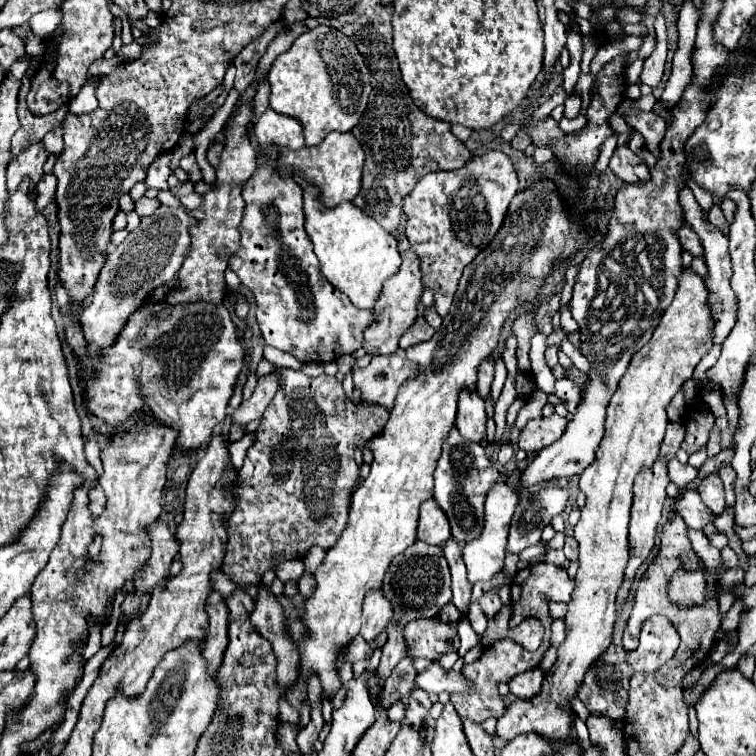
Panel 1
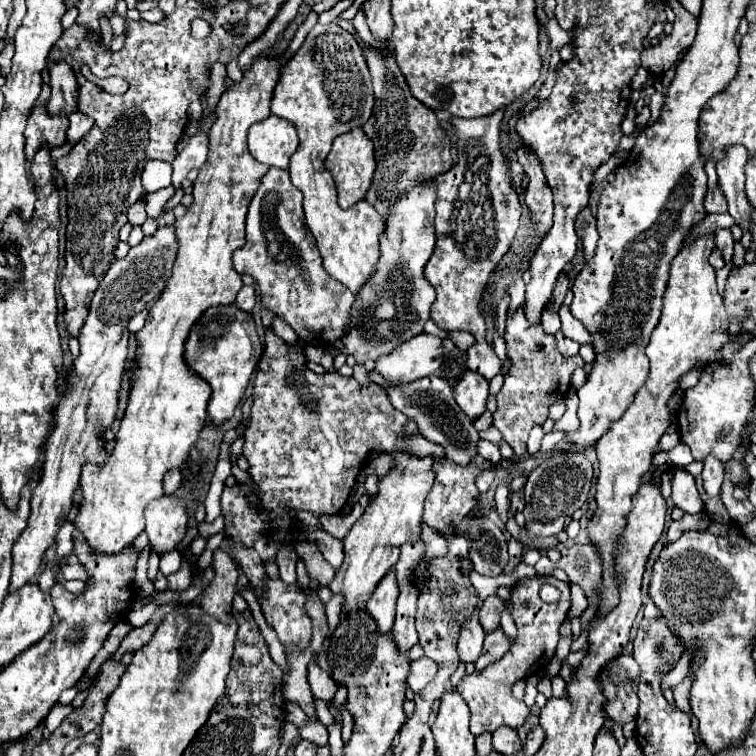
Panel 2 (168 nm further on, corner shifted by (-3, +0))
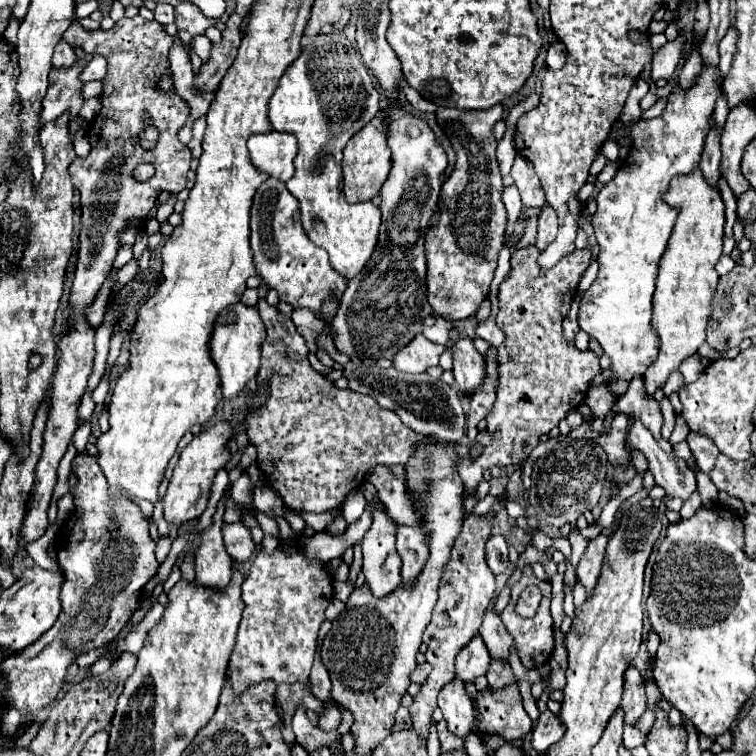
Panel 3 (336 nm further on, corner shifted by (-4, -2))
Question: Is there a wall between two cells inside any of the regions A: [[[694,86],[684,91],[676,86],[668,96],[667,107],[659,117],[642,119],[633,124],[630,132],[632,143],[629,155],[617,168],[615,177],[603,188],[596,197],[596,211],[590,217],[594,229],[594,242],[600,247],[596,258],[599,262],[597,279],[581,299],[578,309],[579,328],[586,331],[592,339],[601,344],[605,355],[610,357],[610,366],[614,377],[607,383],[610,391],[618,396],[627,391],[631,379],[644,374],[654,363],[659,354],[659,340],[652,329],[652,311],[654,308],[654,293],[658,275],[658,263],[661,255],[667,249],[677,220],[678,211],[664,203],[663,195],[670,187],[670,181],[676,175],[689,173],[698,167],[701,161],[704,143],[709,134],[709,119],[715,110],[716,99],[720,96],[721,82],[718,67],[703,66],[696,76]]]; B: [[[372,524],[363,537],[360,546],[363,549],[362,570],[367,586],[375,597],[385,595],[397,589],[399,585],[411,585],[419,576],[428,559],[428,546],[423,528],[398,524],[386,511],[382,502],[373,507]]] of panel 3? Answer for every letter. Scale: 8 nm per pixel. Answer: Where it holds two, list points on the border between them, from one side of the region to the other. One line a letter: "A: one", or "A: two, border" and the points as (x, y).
A: one
B: two, border (398, 524), (395, 533), (395, 548), (401, 560), (400, 575), (402, 583)

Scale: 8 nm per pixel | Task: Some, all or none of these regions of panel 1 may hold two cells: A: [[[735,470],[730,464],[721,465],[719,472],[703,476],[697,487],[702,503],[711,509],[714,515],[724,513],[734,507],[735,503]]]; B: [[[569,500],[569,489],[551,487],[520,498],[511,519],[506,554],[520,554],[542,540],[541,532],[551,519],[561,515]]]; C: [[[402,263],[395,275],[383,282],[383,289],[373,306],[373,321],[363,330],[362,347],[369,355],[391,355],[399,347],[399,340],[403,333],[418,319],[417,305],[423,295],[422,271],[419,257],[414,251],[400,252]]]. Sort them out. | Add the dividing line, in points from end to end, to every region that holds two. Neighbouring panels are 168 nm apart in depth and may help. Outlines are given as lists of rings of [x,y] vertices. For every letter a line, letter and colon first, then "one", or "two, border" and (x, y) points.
A: two, border (718, 472), (717, 474), (723, 484), (726, 508)
B: one
C: one

